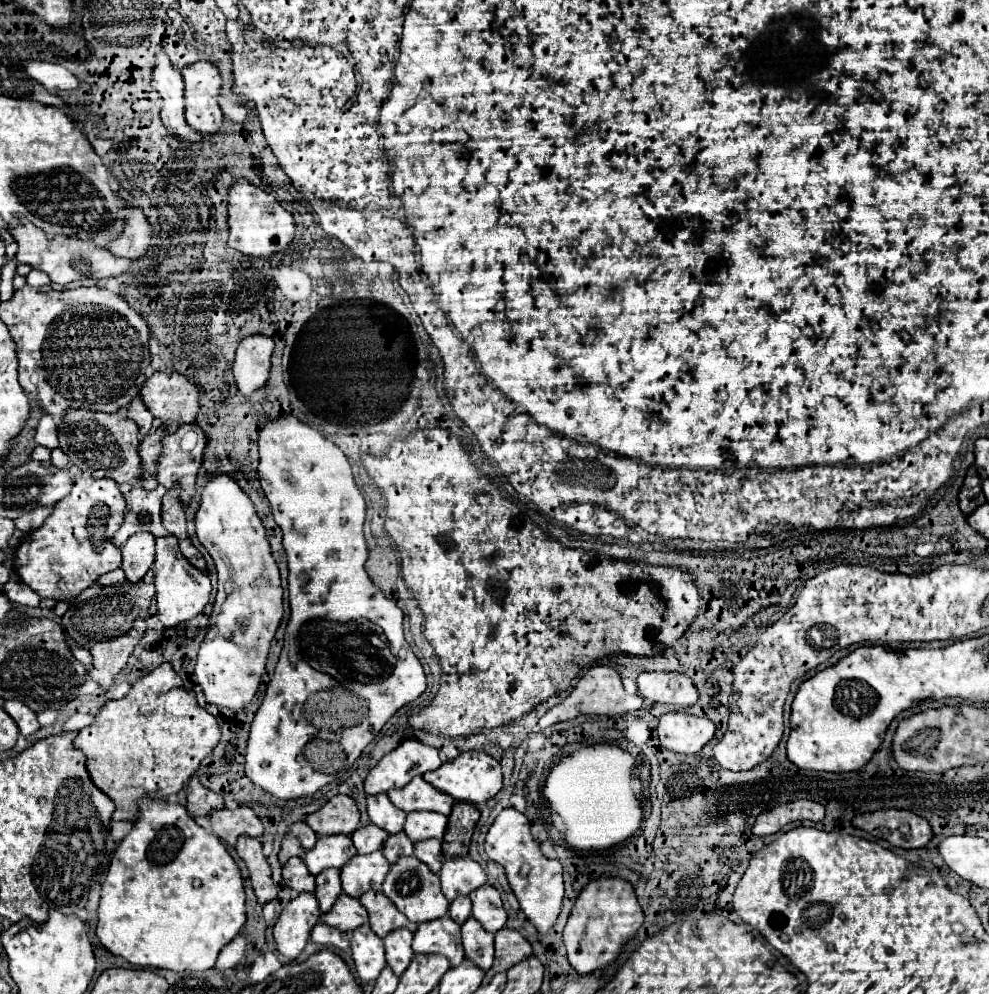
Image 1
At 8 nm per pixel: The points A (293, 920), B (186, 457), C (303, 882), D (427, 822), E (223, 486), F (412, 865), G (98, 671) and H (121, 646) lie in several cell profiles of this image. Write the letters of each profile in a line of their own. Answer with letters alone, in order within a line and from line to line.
A
B
C
D
E
F
G H

